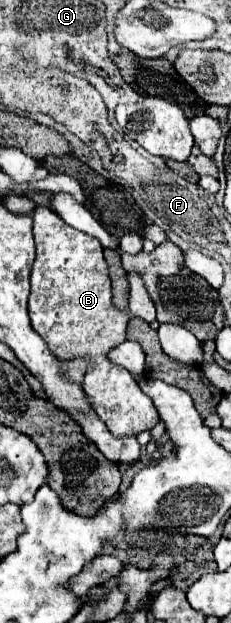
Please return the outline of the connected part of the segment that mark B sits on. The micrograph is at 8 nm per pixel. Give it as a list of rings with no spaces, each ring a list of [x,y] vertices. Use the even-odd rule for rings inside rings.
[[[63,222],[49,228],[51,230],[35,232],[37,258],[31,270],[29,294],[29,318],[33,330],[45,338],[51,352],[59,360],[83,358],[87,362],[83,390],[91,398],[99,418],[115,436],[151,430],[159,422],[159,414],[151,398],[141,392],[139,384],[125,368],[113,364],[107,358],[107,354],[125,340],[131,316],[141,316],[145,322],[155,320],[155,306],[147,296],[143,280],[135,272],[127,274],[132,285],[131,300],[127,310],[119,310],[111,302],[109,274],[99,240]]]

